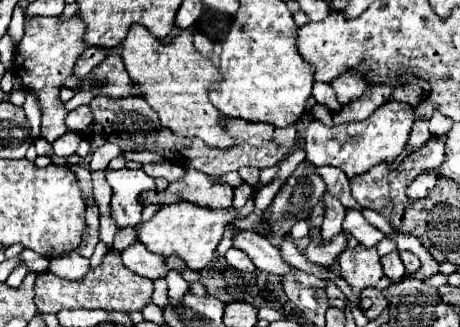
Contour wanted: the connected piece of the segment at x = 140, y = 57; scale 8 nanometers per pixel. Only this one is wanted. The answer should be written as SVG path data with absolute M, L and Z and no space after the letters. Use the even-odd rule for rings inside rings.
M131 25L125 41L121 41L121 57L131 81L141 89L147 103L159 115L161 125L185 137L199 137L209 147L231 147L233 139L223 133L223 115L213 107L207 95L207 85L217 81L221 75L213 63L197 55L193 47L193 29L183 29L177 37L159 39L149 33L143 25Z

